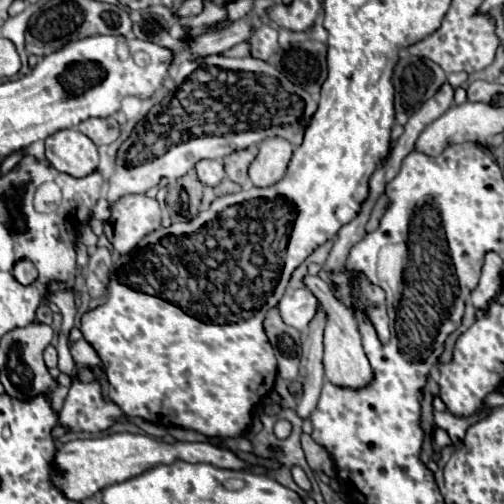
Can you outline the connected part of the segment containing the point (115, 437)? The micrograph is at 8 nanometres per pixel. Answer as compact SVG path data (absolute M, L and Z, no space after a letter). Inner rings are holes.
M113 433L97 439L75 439L61 443L55 451L51 461L51 483L71 501L83 501L87 497L97 495L101 489L141 475L149 467L173 461L187 461L187 463L209 463L223 469L241 469L245 463L227 449L215 447L211 443L161 443L149 435L133 435L133 433Z

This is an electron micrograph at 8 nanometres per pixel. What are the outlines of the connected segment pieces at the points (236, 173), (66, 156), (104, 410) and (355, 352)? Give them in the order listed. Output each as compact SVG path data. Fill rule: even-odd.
M257 145L245 149L245 151L237 151L229 157L223 159L223 167L225 167L225 173L231 181L239 183L239 185L245 185L249 179L247 179L247 167L251 165L251 161L257 157Z
M63 129L45 139L45 155L57 171L71 177L85 177L99 165L97 145L77 129Z
M73 379L69 387L69 395L59 413L59 427L67 427L69 431L87 431L99 433L107 431L115 419L121 417L121 407L113 403L101 389L99 379L79 381Z
M305 275L303 277L305 287L309 287L309 291L319 299L321 307L327 311L327 327L325 327L325 357L323 357L323 365L325 365L325 377L327 381L331 381L333 385L345 387L345 389L365 389L371 385L373 381L373 369L369 365L369 359L363 351L361 345L361 333L357 329L353 311L347 309L341 301L335 299L333 291L329 289L329 283L319 277L319 275Z

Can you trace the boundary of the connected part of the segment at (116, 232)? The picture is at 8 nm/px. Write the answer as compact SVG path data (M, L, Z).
M125 195L111 205L105 235L119 255L127 255L151 231L161 229L159 203L147 195Z

